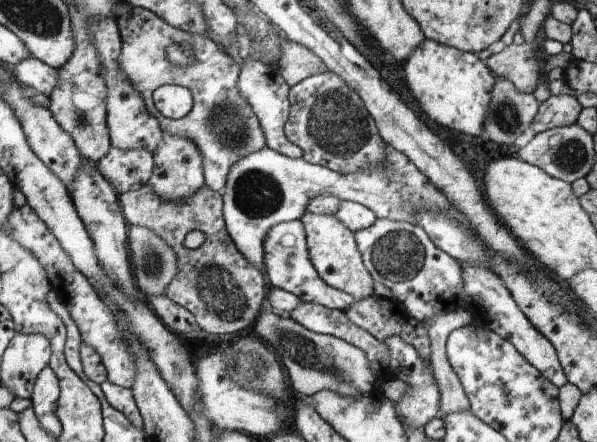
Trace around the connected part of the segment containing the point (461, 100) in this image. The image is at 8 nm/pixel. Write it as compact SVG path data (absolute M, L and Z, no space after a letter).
M426 38L411 52L403 68L409 91L434 122L468 136L484 136L484 124L497 79L484 60L475 53Z

